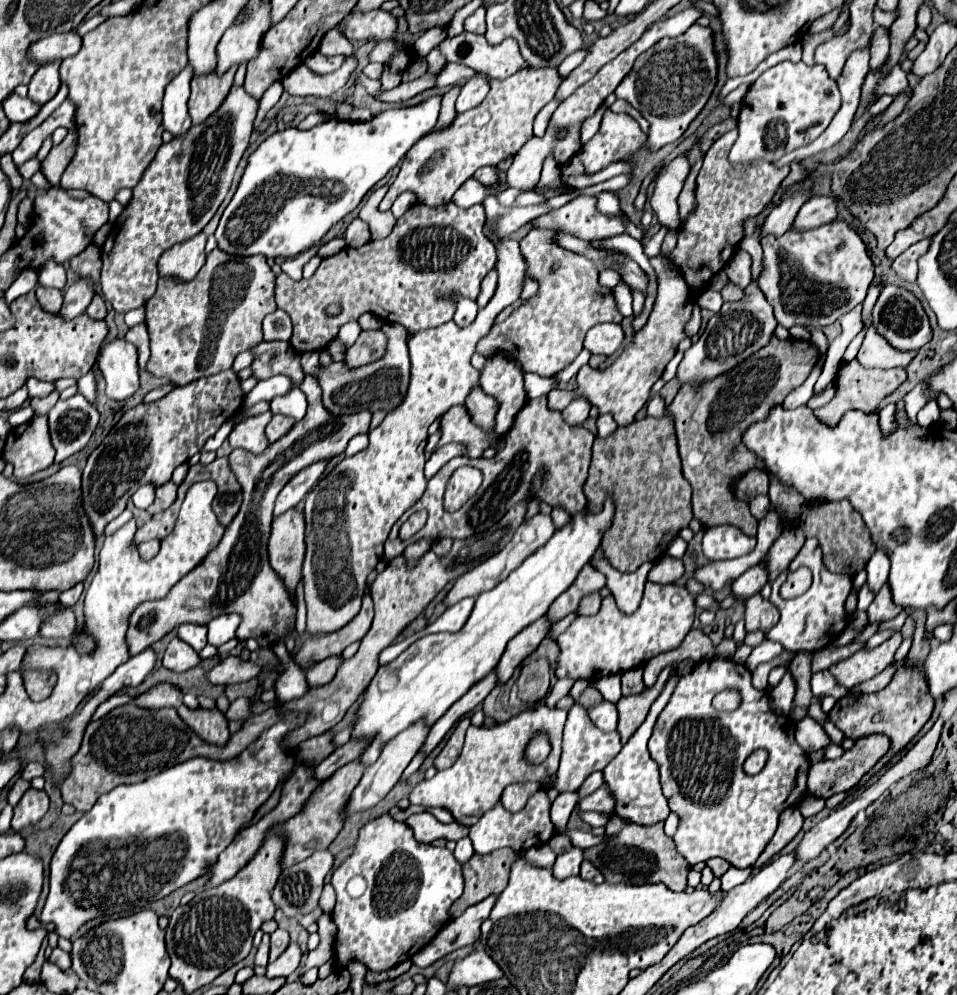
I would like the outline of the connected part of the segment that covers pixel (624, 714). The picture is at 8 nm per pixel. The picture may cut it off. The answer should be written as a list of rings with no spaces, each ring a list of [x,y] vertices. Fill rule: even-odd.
[[[672,665],[664,668],[658,676],[656,684],[647,689],[646,692],[642,692],[638,696],[620,698],[616,702],[616,708],[618,708],[618,732],[620,732],[620,738],[622,738],[622,744],[626,744],[628,738],[636,732],[636,728],[644,722],[650,706],[660,696],[672,670]]]

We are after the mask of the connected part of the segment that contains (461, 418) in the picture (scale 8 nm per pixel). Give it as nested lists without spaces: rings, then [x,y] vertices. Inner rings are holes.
[[[452,406],[442,416],[440,430],[442,430],[442,434],[440,434],[440,440],[436,444],[436,450],[442,448],[444,444],[458,442],[458,444],[466,446],[464,456],[480,458],[484,454],[484,450],[488,450],[492,446],[492,440],[486,434],[486,430],[472,422],[472,418],[464,406]]]

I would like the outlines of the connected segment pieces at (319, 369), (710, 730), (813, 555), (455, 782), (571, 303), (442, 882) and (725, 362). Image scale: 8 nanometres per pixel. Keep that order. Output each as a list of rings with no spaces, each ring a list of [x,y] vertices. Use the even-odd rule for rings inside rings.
[[[384,324],[382,326],[384,334],[388,336],[388,352],[382,360],[358,368],[358,370],[348,370],[344,368],[342,362],[332,362],[328,366],[320,366],[319,352],[306,352],[302,354],[302,368],[304,372],[312,374],[320,388],[322,388],[322,400],[324,400],[324,408],[328,408],[328,412],[340,416],[340,414],[352,414],[352,412],[360,412],[360,410],[370,410],[376,412],[380,408],[384,408],[386,412],[390,412],[392,408],[396,408],[396,404],[400,404],[400,400],[404,398],[404,392],[408,390],[408,344],[406,344],[406,328],[400,324]]]
[[[716,656],[702,660],[690,674],[680,678],[670,702],[656,720],[648,750],[652,760],[658,764],[660,784],[668,806],[680,820],[678,830],[672,836],[676,852],[684,856],[690,866],[696,866],[698,862],[706,862],[710,858],[724,858],[734,868],[752,866],[754,860],[762,854],[764,844],[768,844],[768,840],[772,838],[772,832],[776,832],[778,816],[782,814],[782,810],[796,806],[800,798],[808,794],[806,780],[798,780],[798,776],[804,776],[806,764],[808,778],[810,762],[806,752],[796,743],[794,724],[788,718],[776,716],[772,712],[768,694],[752,688],[750,670],[744,664],[736,664],[732,660],[722,660]],[[726,688],[736,688],[742,696],[742,704],[734,714],[716,712],[712,706],[714,694]],[[758,748],[768,750],[768,764],[760,774],[748,776],[744,774],[742,764]]]
[[[808,538],[806,544],[802,546],[800,554],[790,562],[786,572],[780,572],[774,580],[772,580],[772,594],[770,594],[770,602],[780,610],[780,620],[778,624],[766,634],[768,640],[772,642],[780,642],[786,650],[790,652],[816,652],[820,648],[824,648],[826,644],[830,644],[846,626],[848,626],[848,612],[844,610],[844,602],[852,590],[852,576],[850,574],[832,574],[824,568],[822,564],[822,552],[820,552],[820,544],[816,538]],[[800,566],[808,566],[812,570],[812,586],[798,598],[790,598],[784,600],[778,594],[778,588],[786,582],[786,576],[794,570],[798,570]]]
[[[546,704],[526,710],[508,722],[494,724],[492,728],[486,726],[470,726],[466,732],[464,748],[458,760],[448,768],[438,772],[430,780],[422,780],[410,792],[410,802],[420,806],[438,806],[448,810],[458,824],[472,826],[480,816],[492,808],[492,804],[500,798],[502,790],[514,782],[540,782],[544,776],[554,774],[558,770],[560,752],[562,752],[562,728],[566,722],[568,708],[548,708]],[[544,734],[552,746],[548,758],[540,764],[530,764],[526,760],[526,748],[532,738]]]
[[[534,228],[528,232],[528,236],[520,240],[520,252],[526,260],[526,278],[538,282],[538,292],[530,300],[526,300],[520,308],[516,308],[504,322],[494,324],[490,334],[476,344],[476,352],[482,354],[484,358],[490,358],[494,352],[506,350],[512,358],[516,358],[522,364],[524,372],[534,372],[540,376],[554,376],[560,370],[564,370],[568,364],[572,364],[572,360],[582,352],[584,336],[592,326],[600,322],[616,322],[616,324],[622,322],[622,314],[616,308],[612,290],[602,288],[598,284],[600,270],[594,266],[594,262],[588,260],[586,256],[560,248],[552,240],[552,234],[554,234],[552,230]]]
[[[382,814],[360,828],[352,856],[348,856],[332,872],[330,884],[336,890],[336,908],[332,912],[332,920],[338,930],[334,940],[334,966],[346,968],[350,962],[362,962],[368,970],[382,972],[404,960],[410,960],[438,934],[438,930],[448,922],[448,908],[462,896],[464,878],[462,866],[448,848],[434,848],[430,844],[416,842],[412,830],[404,822],[394,820],[390,814]],[[354,876],[364,876],[368,884],[366,892],[358,898],[352,898],[346,892],[346,884]]]
[[[766,216],[758,218],[754,234],[746,236],[740,242],[740,248],[746,250],[752,256],[752,284],[746,288],[744,300],[740,300],[740,302],[726,302],[722,306],[722,310],[710,318],[710,322],[708,322],[706,330],[702,332],[702,336],[698,338],[698,342],[692,344],[684,352],[684,358],[682,358],[680,366],[678,366],[678,378],[682,380],[682,384],[688,382],[688,380],[712,380],[712,376],[718,376],[720,372],[726,372],[728,368],[734,368],[740,360],[748,358],[748,354],[752,354],[758,348],[762,348],[770,340],[770,336],[774,334],[776,318],[772,314],[772,306],[768,304],[768,300],[764,300],[764,294],[756,286],[758,276],[762,272],[760,234],[762,234],[764,220],[766,220]]]

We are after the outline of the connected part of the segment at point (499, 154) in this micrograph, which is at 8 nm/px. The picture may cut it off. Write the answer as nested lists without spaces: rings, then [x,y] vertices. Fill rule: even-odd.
[[[526,68],[524,72],[516,72],[516,76],[510,76],[506,80],[490,78],[490,90],[476,108],[458,114],[450,128],[424,136],[410,148],[400,174],[392,182],[378,210],[390,210],[394,200],[406,190],[416,192],[418,200],[428,206],[446,204],[448,200],[452,200],[454,192],[468,178],[472,178],[478,168],[496,166],[500,160],[514,156],[532,138],[534,118],[542,110],[542,106],[552,100],[552,94],[556,94],[558,86],[560,76],[556,68]],[[478,114],[488,114],[488,120],[482,126],[480,122],[476,122]]]

